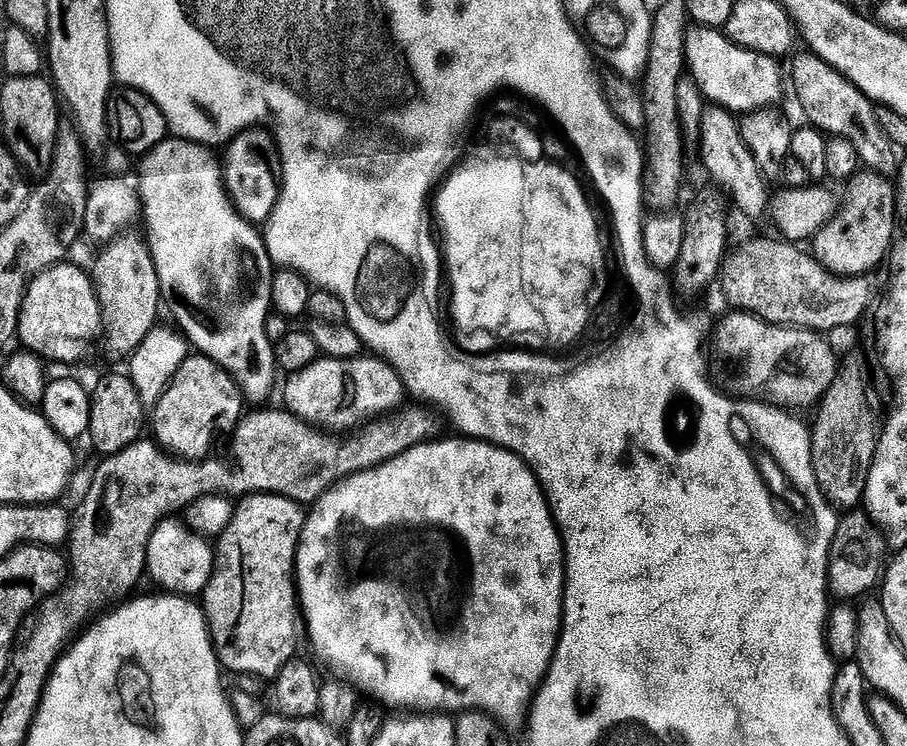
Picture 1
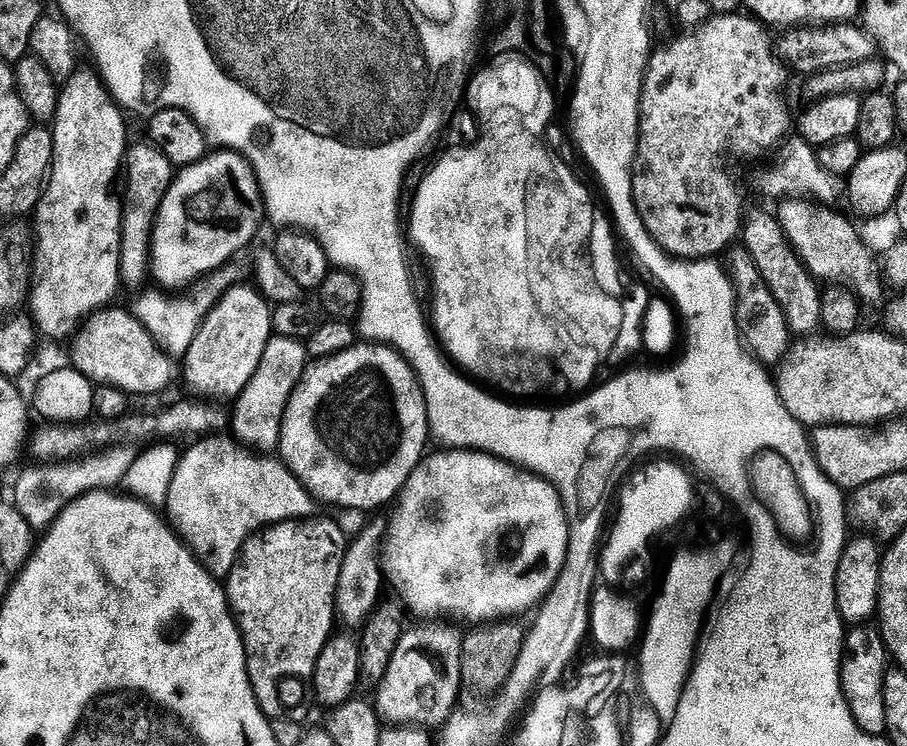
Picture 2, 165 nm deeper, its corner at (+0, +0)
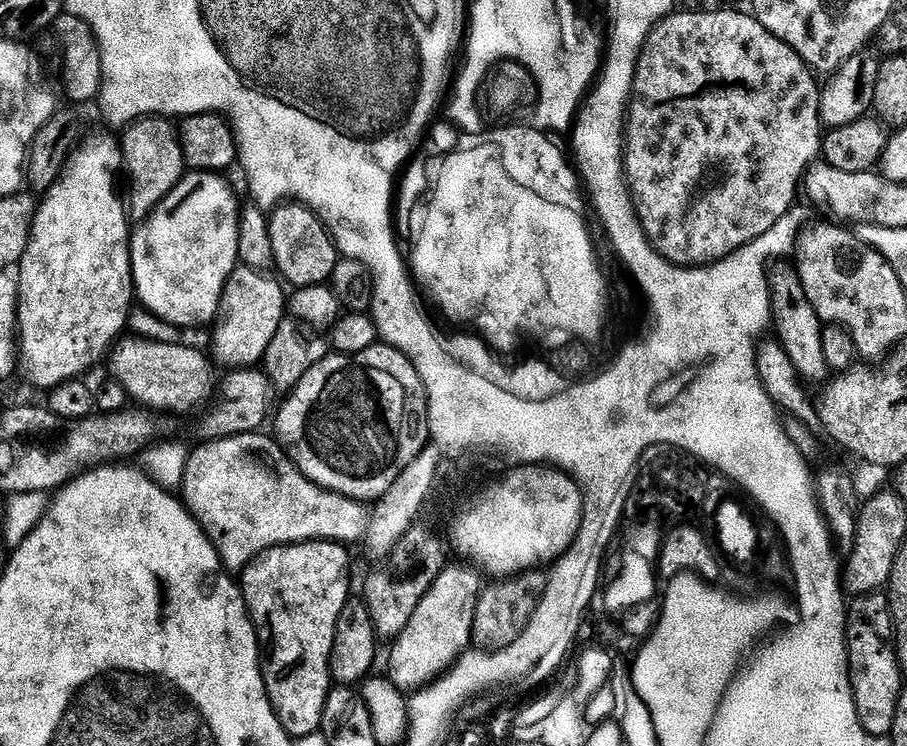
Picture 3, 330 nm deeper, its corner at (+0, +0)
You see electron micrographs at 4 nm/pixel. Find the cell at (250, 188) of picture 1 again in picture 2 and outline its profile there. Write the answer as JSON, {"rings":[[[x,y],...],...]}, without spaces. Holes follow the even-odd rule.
{"rings":[[[216,150],[205,155],[197,164],[181,167],[175,173],[170,190],[158,210],[152,231],[151,279],[157,280],[160,283],[157,285],[164,290],[182,290],[186,284],[195,285],[199,276],[216,272],[227,260],[234,259],[259,234],[260,223],[265,223],[265,220],[264,194],[256,172],[239,152]]]}

